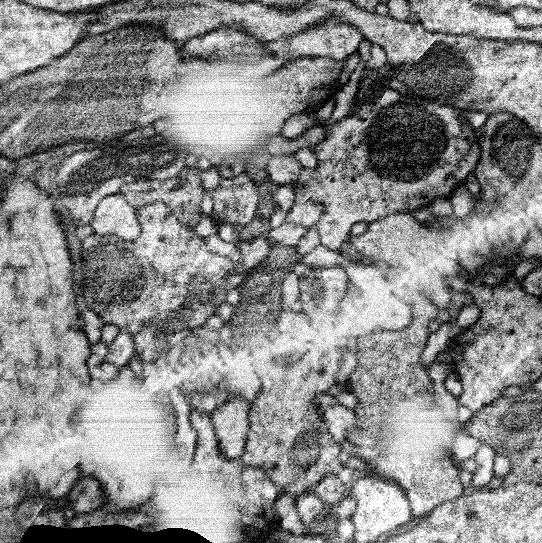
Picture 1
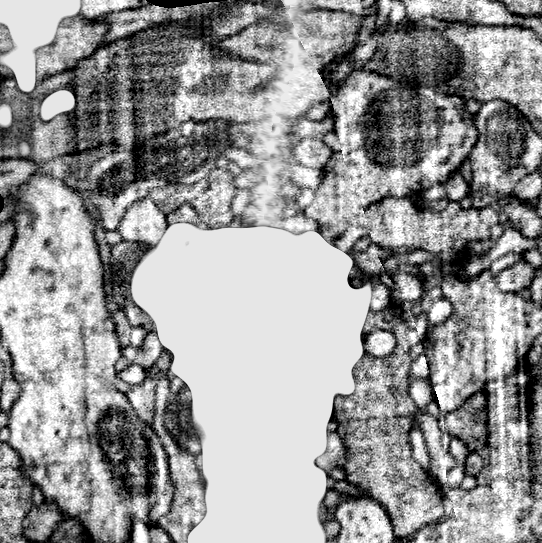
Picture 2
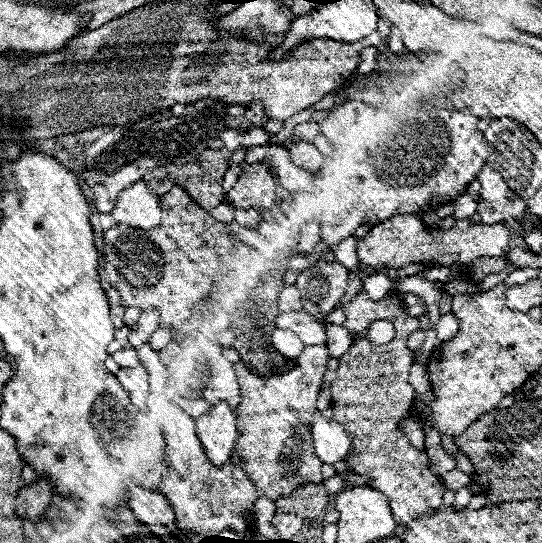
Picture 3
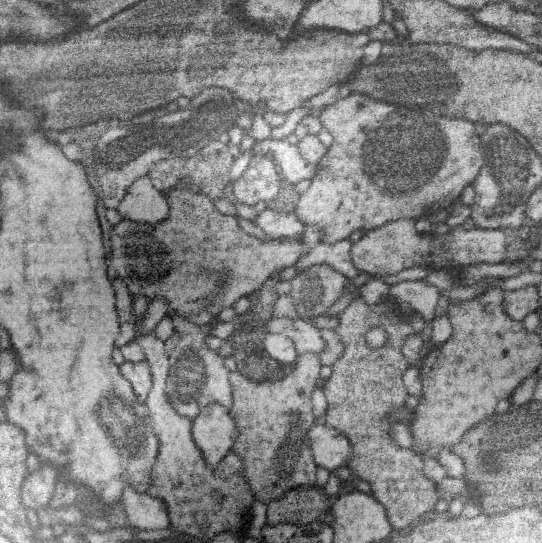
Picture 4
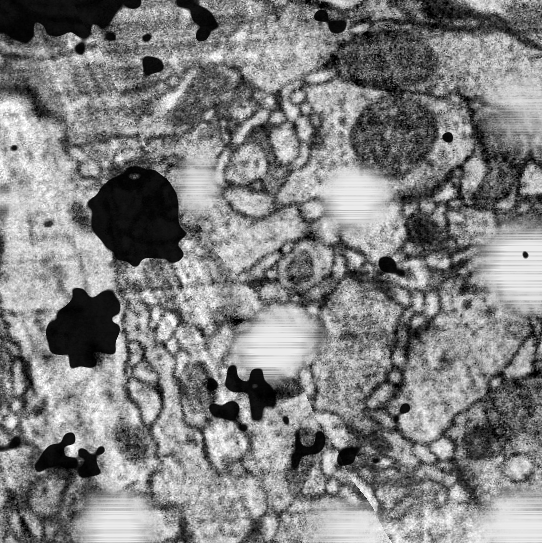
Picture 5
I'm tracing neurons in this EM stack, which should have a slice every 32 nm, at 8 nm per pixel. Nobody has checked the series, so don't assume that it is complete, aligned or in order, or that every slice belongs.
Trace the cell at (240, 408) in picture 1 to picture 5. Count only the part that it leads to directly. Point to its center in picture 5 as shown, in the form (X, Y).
(225, 443)

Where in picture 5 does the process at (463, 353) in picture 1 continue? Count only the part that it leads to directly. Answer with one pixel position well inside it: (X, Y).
(450, 364)

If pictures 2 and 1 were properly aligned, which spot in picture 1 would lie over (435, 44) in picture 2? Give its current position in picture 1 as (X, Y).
(440, 57)

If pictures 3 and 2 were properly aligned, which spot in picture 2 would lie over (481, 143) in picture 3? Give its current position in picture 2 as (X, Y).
(473, 125)

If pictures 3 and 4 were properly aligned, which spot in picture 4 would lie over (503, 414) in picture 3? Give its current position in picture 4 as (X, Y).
(498, 420)

